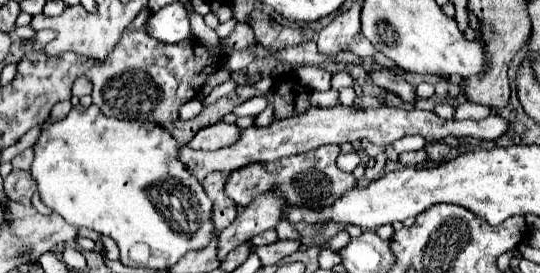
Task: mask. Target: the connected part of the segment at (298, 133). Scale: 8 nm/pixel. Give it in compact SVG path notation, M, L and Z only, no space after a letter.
M333 106L333 108L309 108L303 114L295 114L283 120L275 120L273 124L259 128L251 126L241 132L241 138L227 148L219 148L215 152L201 152L193 150L189 146L183 146L179 152L179 158L193 170L195 178L203 180L213 170L239 170L241 166L253 164L253 162L273 162L283 156L301 154L307 150L313 150L321 144L343 144L343 142L355 142L355 140L369 140L377 146L387 146L403 136L421 134L427 142L439 142L445 136L475 136L483 140L497 140L511 128L511 122L503 116L489 114L485 120L473 122L473 120L443 120L435 112L423 112L423 110L399 110L399 108L379 108L379 110L349 110L345 106Z

